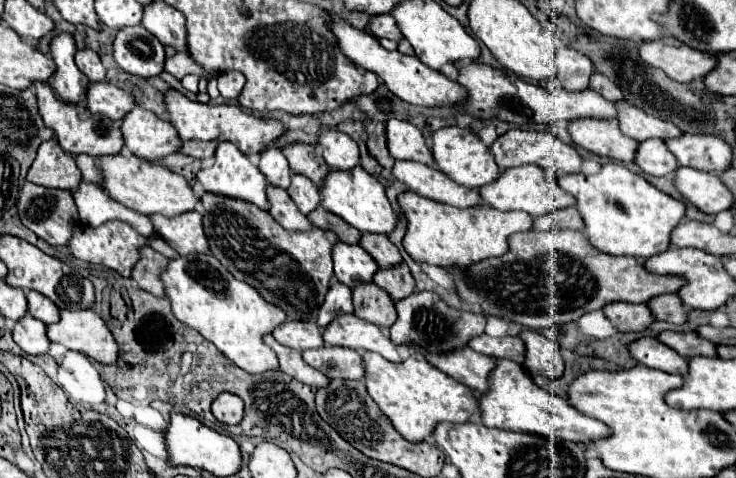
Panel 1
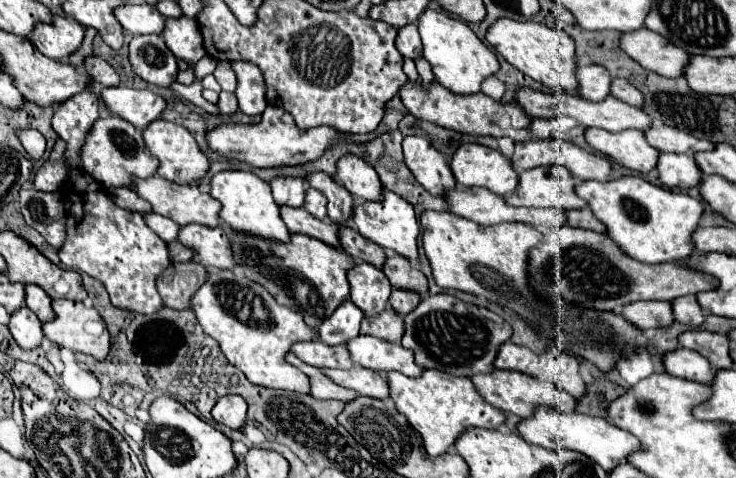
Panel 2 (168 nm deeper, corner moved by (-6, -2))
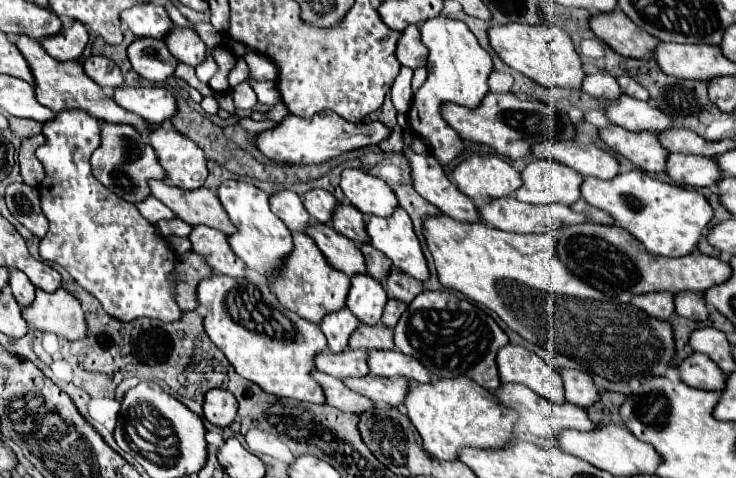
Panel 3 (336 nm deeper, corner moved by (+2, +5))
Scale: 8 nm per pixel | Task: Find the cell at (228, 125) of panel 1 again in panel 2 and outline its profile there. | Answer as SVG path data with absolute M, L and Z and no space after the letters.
M269 105L263 111L263 117L259 123L221 123L205 133L205 141L209 149L225 159L237 159L243 163L249 163L253 167L279 167L279 165L303 165L307 161L313 161L323 155L331 143L339 139L339 133L331 127L313 127L307 131L301 131L293 117L281 109Z

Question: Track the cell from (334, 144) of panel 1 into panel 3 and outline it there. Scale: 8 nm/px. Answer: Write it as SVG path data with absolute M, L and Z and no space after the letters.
M345 170L341 176L341 188L349 202L369 216L389 218L399 206L395 192L383 180L369 176L363 170Z

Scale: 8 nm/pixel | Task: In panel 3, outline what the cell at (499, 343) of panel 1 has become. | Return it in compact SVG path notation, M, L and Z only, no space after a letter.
M507 344L497 354L497 366L503 384L523 384L555 404L565 402L565 388L559 372L535 352L529 352L523 346Z

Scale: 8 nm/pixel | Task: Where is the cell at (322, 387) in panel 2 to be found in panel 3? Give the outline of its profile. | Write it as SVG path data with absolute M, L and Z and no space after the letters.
M317 370L313 372L313 376L317 378L317 382L321 382L325 396L327 396L327 402L331 406L335 406L337 410L351 412L351 414L363 414L363 412L369 412L375 408L375 404L369 398L353 392L339 378L333 378L329 374L321 374Z

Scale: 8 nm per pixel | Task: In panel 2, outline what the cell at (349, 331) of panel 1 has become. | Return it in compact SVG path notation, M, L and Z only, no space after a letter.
M357 335L349 339L347 349L357 365L377 371L401 371L407 377L419 377L421 367L415 365L413 353L399 343L383 341L373 335Z

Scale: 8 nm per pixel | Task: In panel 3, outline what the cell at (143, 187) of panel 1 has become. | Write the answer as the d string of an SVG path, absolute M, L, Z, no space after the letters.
M149 182L149 188L157 200L161 200L167 208L175 212L177 218L191 226L209 226L221 230L223 234L231 236L237 228L231 224L225 208L221 206L217 192L209 188L181 190L177 186L169 186L167 182Z

